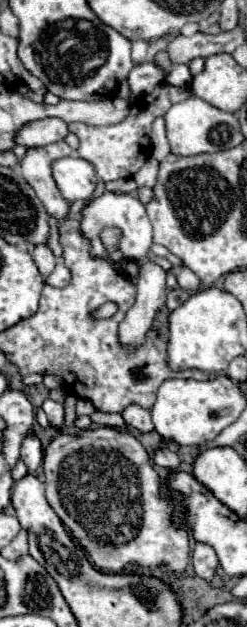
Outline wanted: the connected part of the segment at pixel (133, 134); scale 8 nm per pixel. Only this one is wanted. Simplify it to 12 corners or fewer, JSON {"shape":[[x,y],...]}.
{"shape":[[163,81],[115,125],[71,123],[79,157],[105,183],[133,177],[151,127],[189,87]]}

